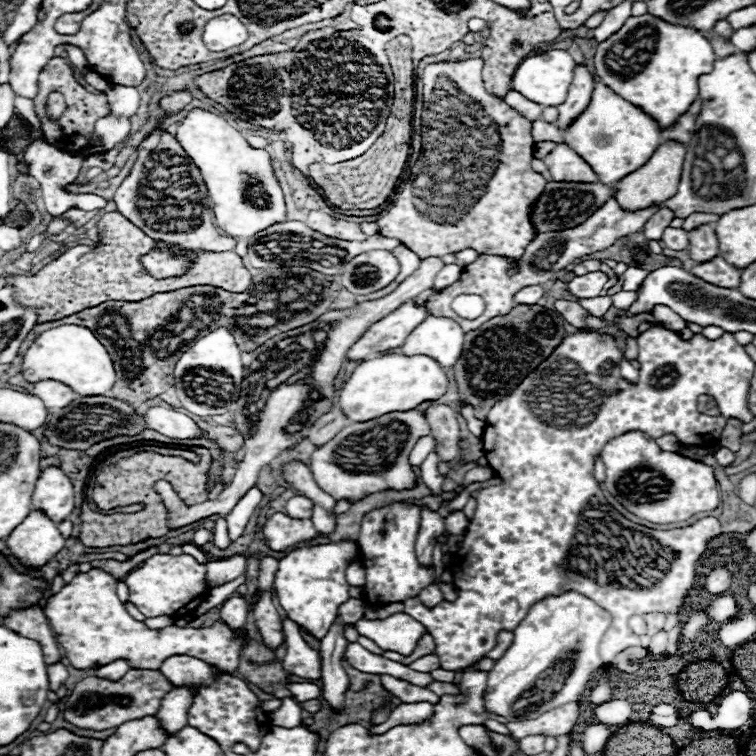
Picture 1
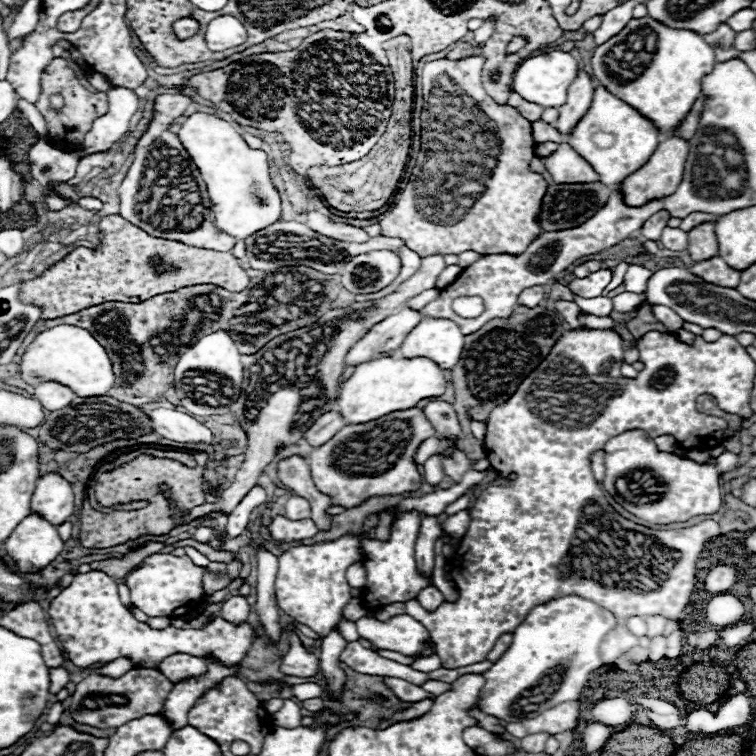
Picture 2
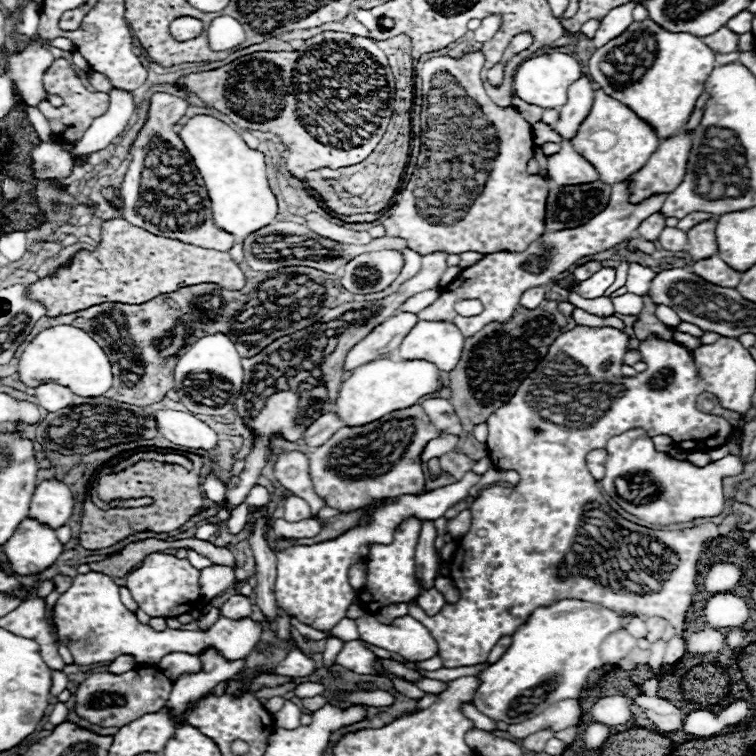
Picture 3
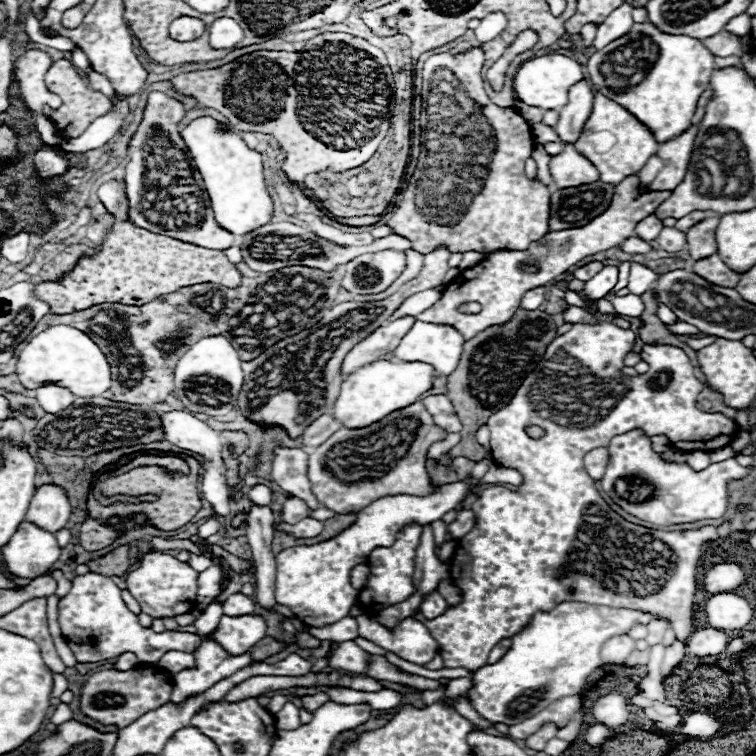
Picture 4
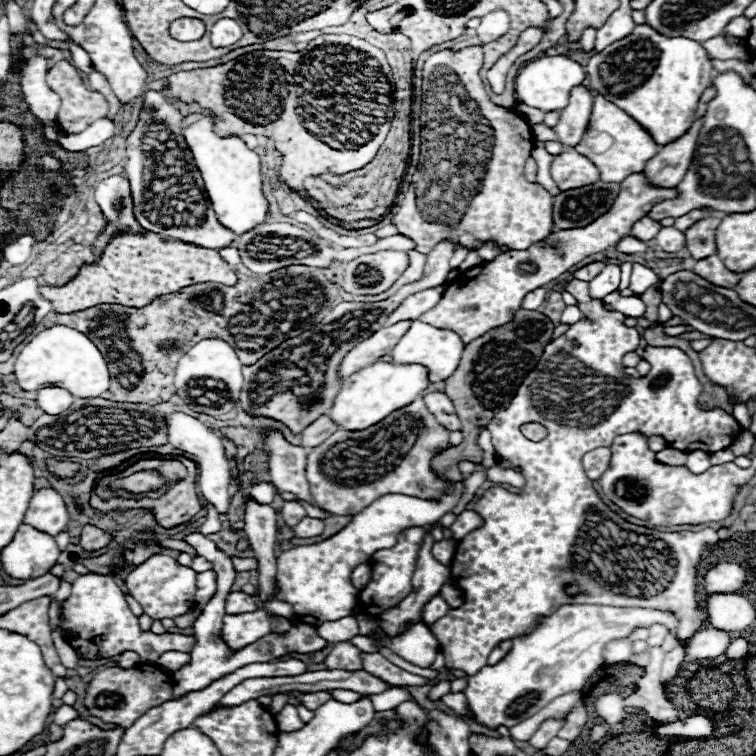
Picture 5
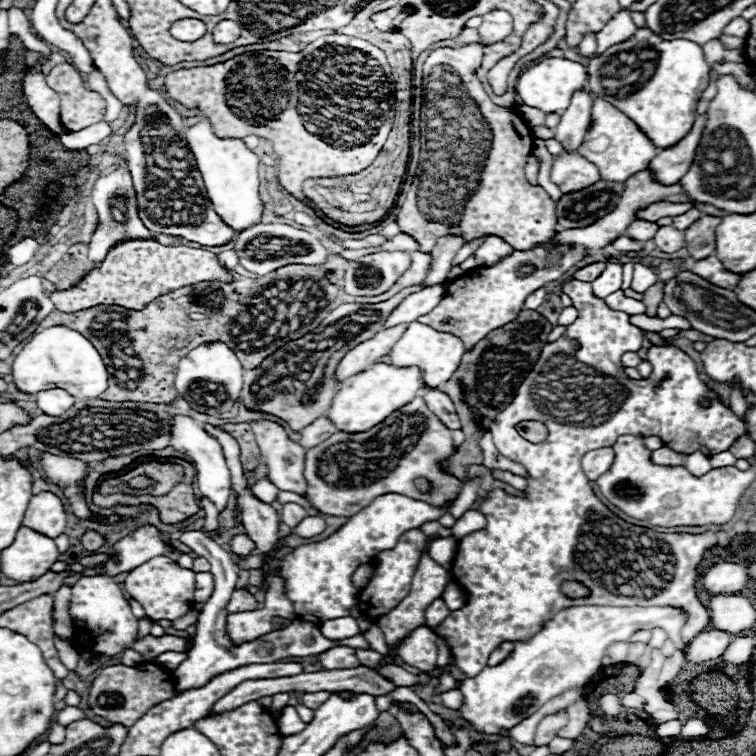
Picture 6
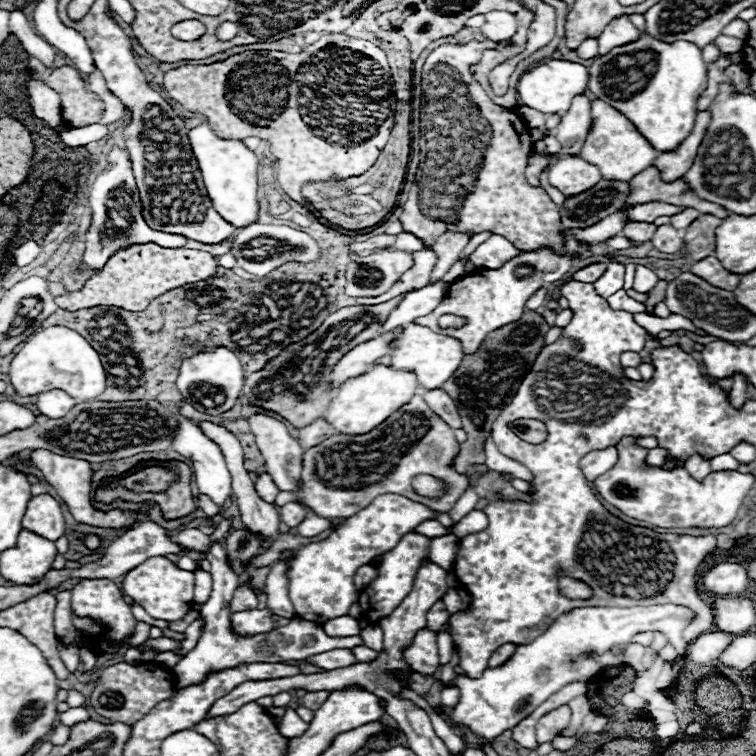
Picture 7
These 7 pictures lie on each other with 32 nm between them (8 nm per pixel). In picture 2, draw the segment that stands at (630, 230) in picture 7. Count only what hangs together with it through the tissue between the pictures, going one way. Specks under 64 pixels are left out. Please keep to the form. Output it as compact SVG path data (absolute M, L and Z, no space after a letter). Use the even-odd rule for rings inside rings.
M660 210L656 212L652 218L648 218L640 230L640 234L646 238L646 240L660 240L660 234L662 230L668 226L668 220L670 220L670 214L666 210Z

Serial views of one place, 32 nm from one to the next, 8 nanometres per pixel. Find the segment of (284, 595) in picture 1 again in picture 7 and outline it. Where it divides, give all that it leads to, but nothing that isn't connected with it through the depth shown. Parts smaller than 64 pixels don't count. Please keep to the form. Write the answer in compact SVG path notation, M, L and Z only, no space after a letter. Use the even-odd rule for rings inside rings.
M382 494L370 506L366 506L366 510L350 516L346 524L340 530L332 532L326 540L298 548L286 572L288 598L294 604L296 616L318 624L346 616L350 606L358 602L360 594L352 580L356 570L364 564L370 564L378 554L392 550L406 532L426 520L434 520L436 516L436 510L430 510L420 502L412 502L398 494Z

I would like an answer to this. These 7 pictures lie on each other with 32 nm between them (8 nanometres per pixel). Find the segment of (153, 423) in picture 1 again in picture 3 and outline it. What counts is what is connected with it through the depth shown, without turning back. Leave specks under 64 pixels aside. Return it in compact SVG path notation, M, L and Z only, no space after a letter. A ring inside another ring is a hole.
M154 412L160 436L182 446L184 450L214 450L218 436L204 422L194 418L190 412Z

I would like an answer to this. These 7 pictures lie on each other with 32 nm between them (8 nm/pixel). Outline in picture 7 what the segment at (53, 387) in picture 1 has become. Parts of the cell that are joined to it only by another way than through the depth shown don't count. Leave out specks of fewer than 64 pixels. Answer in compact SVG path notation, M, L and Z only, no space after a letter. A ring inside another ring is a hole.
M48 390L48 392L42 392L38 394L38 410L48 416L48 418L60 418L64 416L72 406L76 404L76 400L66 394L64 390Z

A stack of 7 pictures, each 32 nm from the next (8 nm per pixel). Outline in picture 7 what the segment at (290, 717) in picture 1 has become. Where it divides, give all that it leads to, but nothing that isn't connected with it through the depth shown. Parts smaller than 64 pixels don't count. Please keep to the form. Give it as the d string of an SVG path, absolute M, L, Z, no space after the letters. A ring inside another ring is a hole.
M286 708L284 718L278 722L278 730L280 730L280 734L286 736L286 738L300 736L300 734L304 734L306 728L308 728L308 724L306 724L304 720L300 720L300 716L296 714L294 708Z

